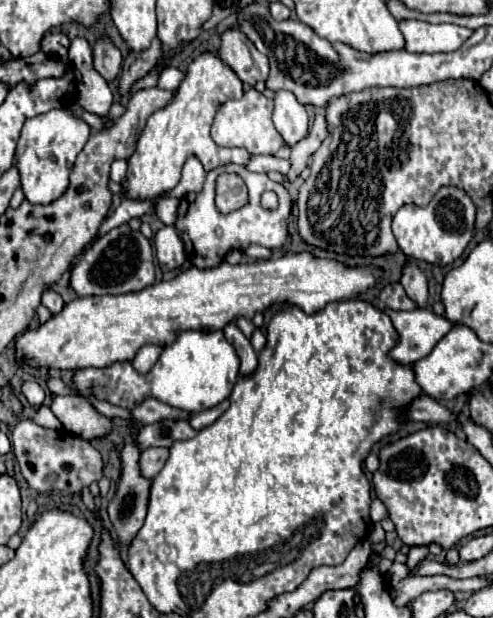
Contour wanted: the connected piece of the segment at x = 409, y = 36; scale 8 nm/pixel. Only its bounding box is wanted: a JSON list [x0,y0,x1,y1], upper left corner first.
[400,19,472,53]

